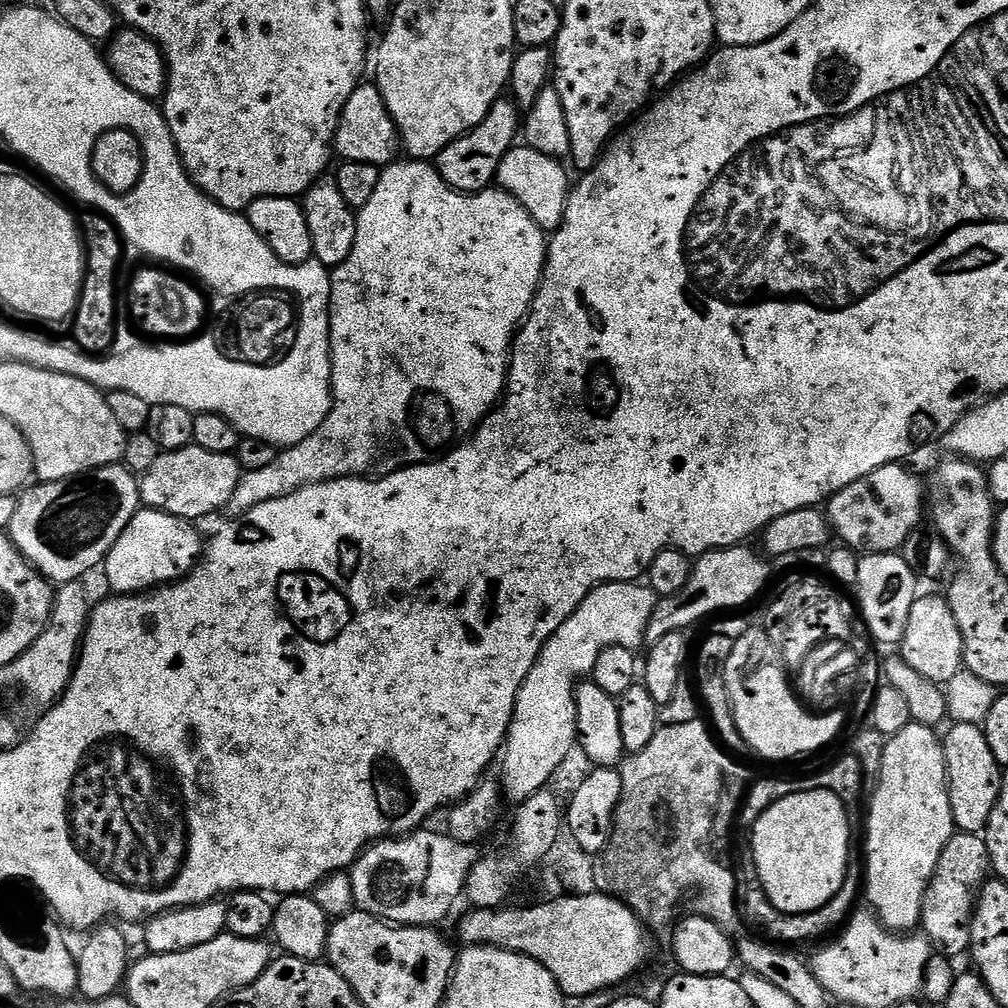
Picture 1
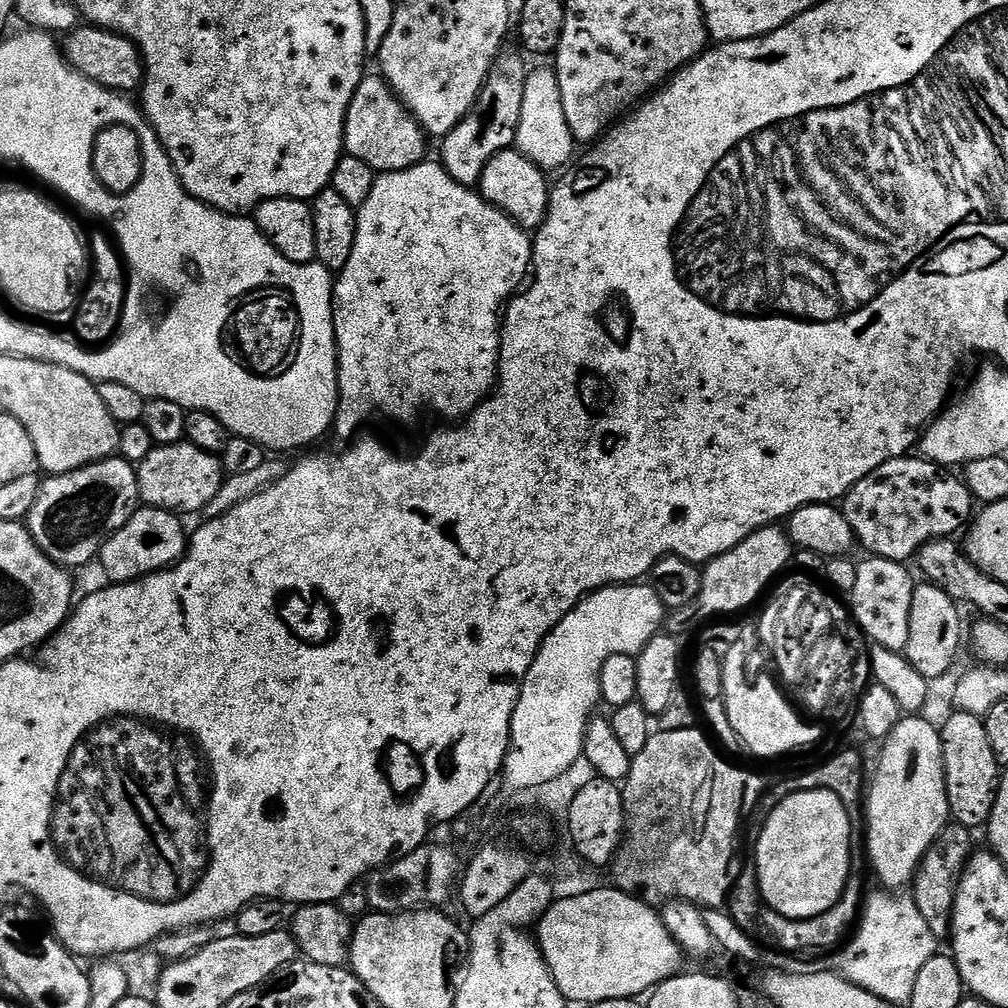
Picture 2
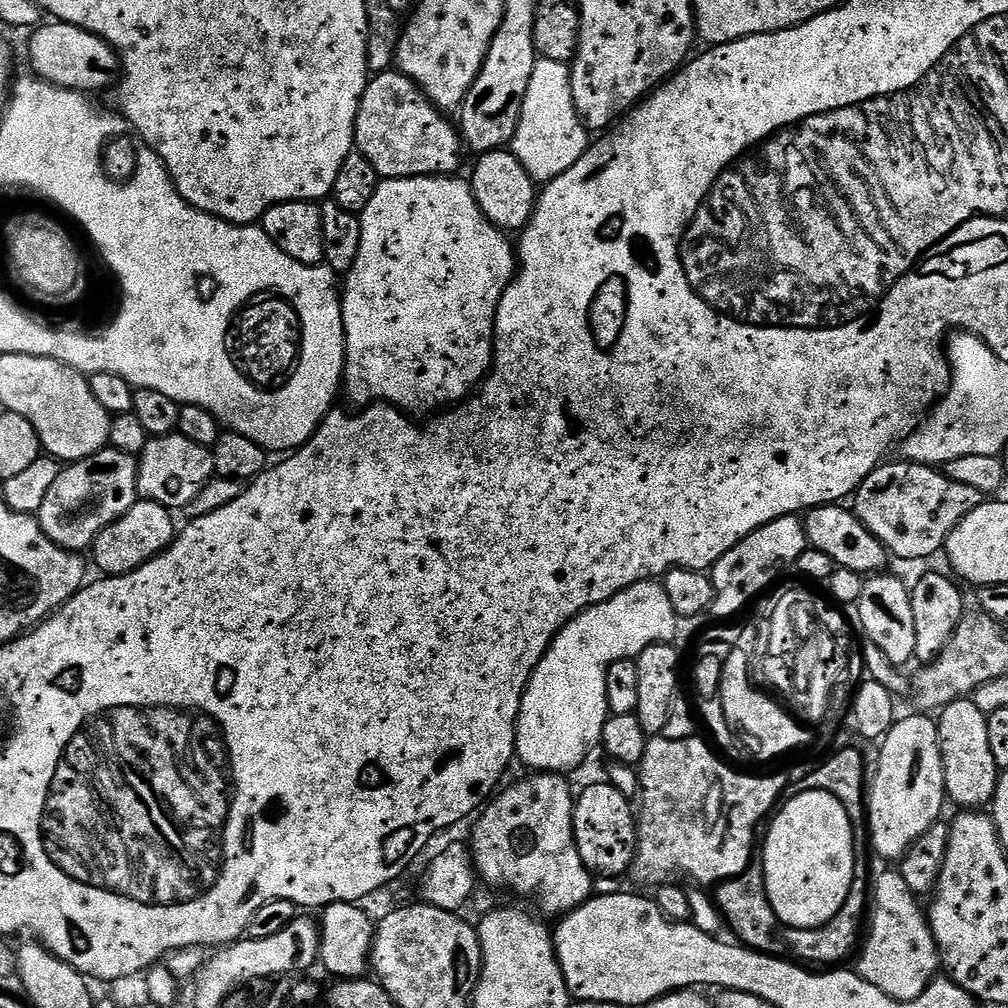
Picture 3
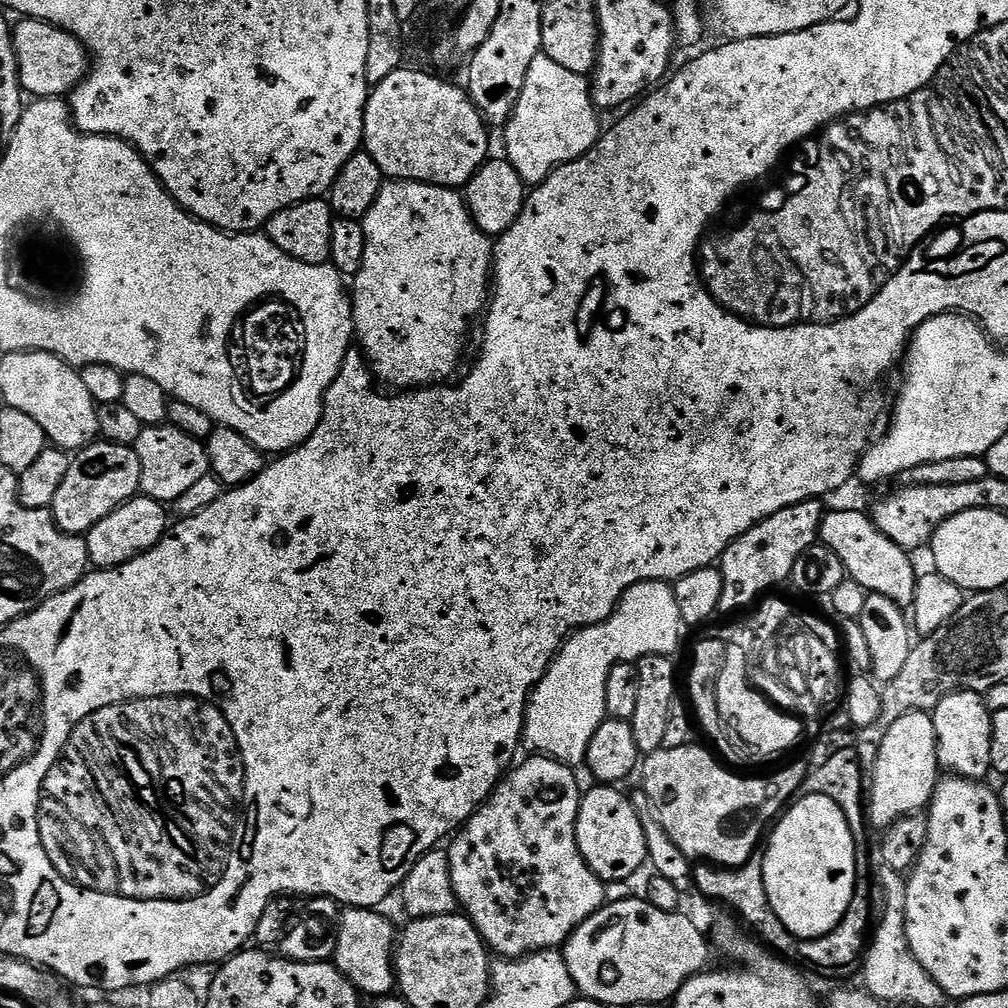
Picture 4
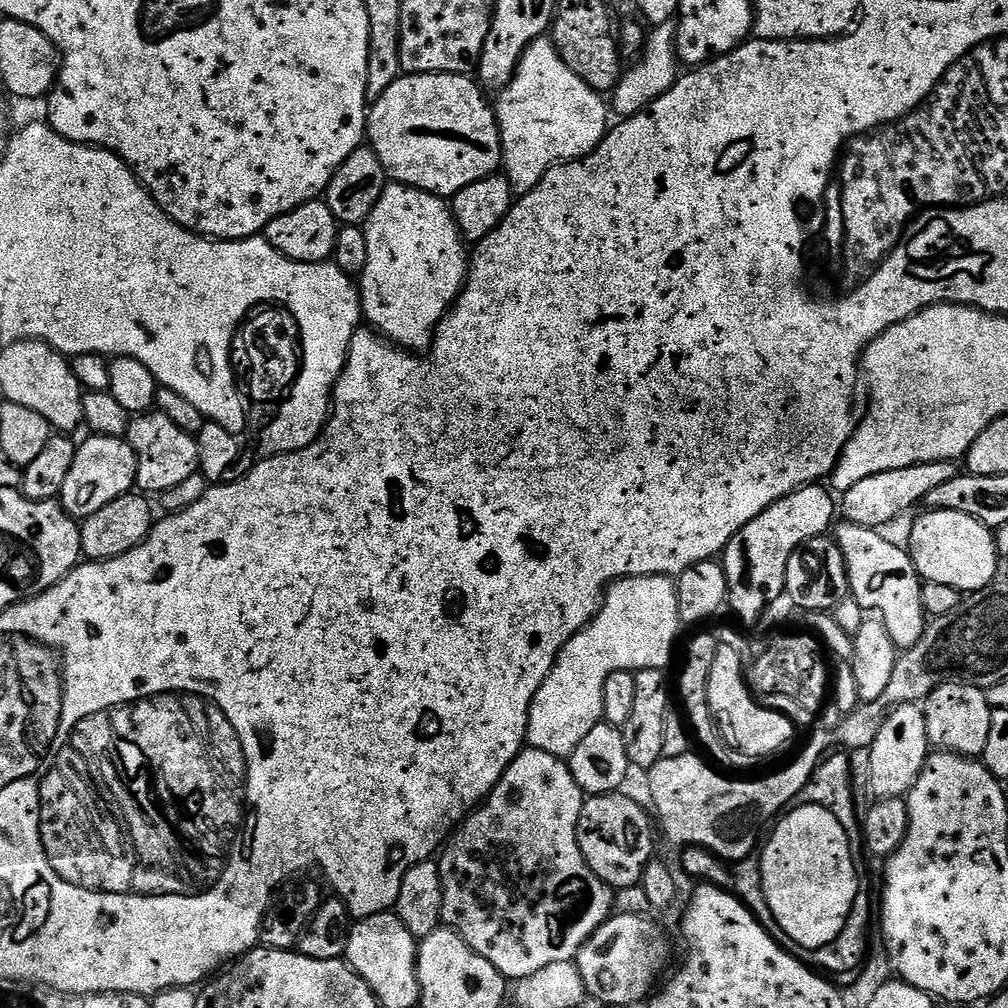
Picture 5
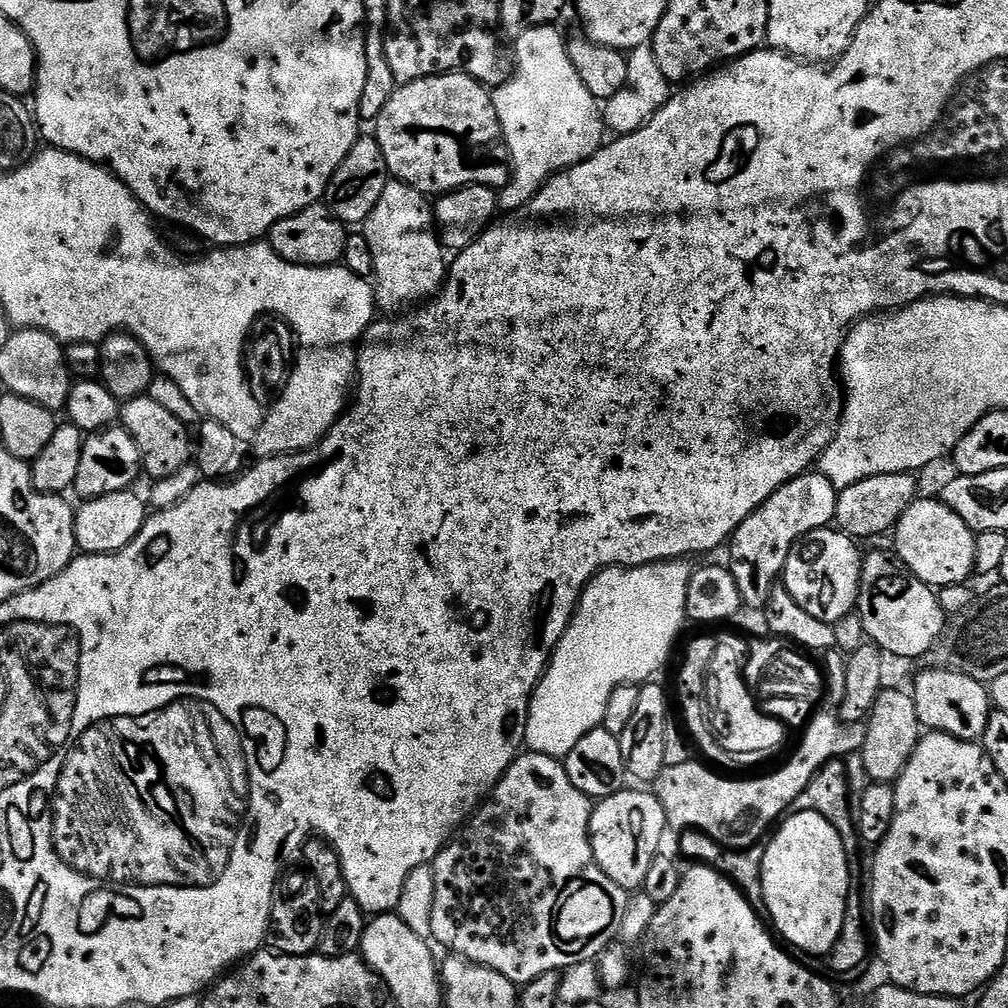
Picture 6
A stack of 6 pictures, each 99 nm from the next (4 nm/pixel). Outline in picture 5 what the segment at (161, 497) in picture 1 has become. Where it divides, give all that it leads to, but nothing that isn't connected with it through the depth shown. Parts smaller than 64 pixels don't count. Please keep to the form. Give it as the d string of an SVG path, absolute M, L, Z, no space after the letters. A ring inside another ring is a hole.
M153 410L137 415L129 423L126 439L128 445L136 451L136 488L141 493L163 494L186 482L186 478L197 475L200 459L195 435L178 430L178 426L174 426L166 414Z

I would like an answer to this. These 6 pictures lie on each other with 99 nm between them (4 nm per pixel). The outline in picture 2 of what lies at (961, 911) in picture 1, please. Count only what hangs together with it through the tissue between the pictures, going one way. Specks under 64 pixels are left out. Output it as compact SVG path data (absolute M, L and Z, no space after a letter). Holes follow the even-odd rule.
M948 823L942 834L938 834L930 850L926 850L926 854L920 859L916 877L910 885L910 894L918 906L918 911L926 921L926 926L938 938L947 937L952 931L952 911L956 891L960 885L960 876L974 855L972 836L973 833L963 828L961 824Z

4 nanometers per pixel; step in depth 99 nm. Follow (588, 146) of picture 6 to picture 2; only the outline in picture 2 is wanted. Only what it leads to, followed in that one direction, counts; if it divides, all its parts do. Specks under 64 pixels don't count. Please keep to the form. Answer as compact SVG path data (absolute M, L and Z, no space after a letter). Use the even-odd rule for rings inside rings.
M533 67L528 73L526 90L522 90L522 114L518 122L515 147L526 158L530 158L530 162L545 170L563 169L569 163L567 160L571 158L572 151L578 148L578 142L566 122L566 110L562 110L562 90L551 67Z

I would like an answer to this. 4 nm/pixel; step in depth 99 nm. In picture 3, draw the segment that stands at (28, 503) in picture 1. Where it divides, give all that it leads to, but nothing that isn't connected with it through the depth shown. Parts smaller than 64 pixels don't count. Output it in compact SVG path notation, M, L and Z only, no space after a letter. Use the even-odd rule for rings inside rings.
M111 446L84 460L69 463L61 471L58 482L50 486L46 502L42 502L38 513L42 530L65 552L80 554L91 549L98 534L136 503L136 465L133 457Z

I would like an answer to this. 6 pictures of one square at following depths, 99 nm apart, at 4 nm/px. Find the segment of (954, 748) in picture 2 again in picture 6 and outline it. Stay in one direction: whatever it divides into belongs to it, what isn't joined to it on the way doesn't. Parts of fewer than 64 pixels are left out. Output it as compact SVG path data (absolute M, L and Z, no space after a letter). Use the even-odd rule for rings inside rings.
M928 668L925 672L917 671L914 676L915 686L912 701L918 710L918 718L925 729L933 732L945 732L959 740L970 740L973 742L983 741L988 726L988 719L993 714L993 706L988 695L988 689L982 683L979 684L972 676L964 672L951 672L948 668Z

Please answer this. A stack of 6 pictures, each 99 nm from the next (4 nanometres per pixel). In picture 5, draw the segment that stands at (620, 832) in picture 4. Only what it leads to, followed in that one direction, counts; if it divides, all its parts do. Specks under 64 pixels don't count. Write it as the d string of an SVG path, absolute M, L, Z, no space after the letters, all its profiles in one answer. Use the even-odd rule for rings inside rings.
M624 795L588 796L582 806L576 831L582 858L586 858L590 870L594 870L594 874L598 874L598 878L602 878L602 882L613 890L635 889L644 877L646 866L654 858L653 817L644 813L644 808L638 801Z

